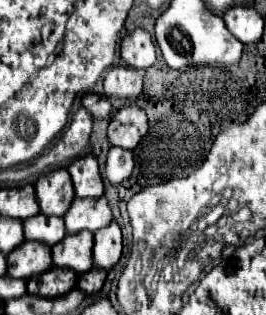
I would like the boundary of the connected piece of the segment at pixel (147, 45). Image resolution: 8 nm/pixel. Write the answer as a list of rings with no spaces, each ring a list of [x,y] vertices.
[[[135,28],[121,40],[121,58],[127,62],[127,66],[135,70],[145,70],[155,64],[155,44],[151,40],[151,34],[143,28]]]

